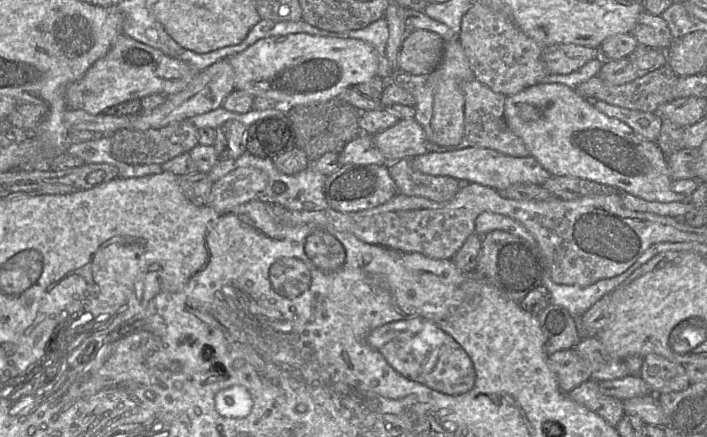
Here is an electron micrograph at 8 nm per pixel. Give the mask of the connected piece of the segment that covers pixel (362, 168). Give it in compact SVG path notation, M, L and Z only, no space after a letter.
M388 164L343 165L324 184L324 196L328 207L339 212L356 212L382 205L398 194L395 182L390 176Z

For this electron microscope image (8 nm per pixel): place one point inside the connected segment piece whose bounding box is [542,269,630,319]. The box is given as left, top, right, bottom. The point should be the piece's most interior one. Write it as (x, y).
(577, 300)

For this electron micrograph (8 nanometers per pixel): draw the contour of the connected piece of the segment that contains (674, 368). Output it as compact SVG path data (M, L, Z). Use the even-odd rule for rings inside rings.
M659 354L643 357L640 376L648 384L651 393L656 395L680 392L691 384L684 365Z

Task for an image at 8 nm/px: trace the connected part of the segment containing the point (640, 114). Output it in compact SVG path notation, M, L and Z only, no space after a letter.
M597 101L594 106L605 115L624 122L643 138L657 141L662 121L654 113L618 107L604 101Z

